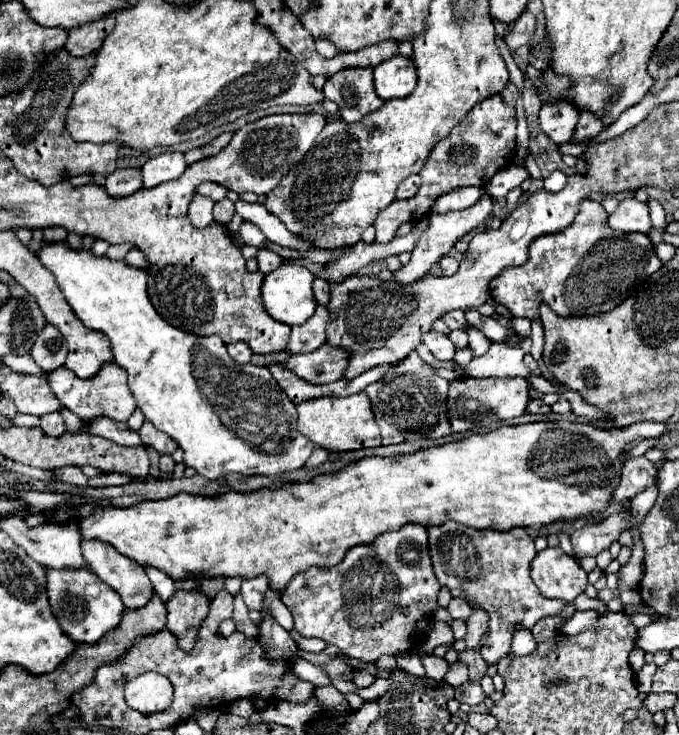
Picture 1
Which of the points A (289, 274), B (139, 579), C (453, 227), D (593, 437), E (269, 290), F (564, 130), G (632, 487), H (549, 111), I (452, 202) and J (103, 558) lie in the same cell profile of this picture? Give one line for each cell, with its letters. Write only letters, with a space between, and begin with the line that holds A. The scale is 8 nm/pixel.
A E
B J
C
D
F H
G
I

